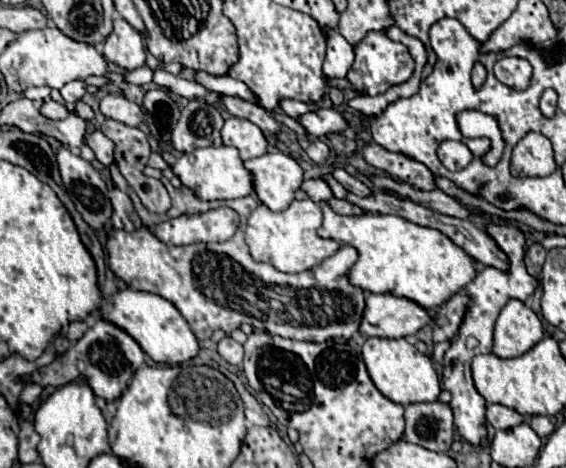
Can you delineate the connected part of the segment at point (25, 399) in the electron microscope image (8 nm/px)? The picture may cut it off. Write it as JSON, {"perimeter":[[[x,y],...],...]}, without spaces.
{"perimeter":[[[32,383],[31,385],[24,388],[24,390],[20,394],[20,404],[28,404],[31,405],[35,402],[42,394],[43,387]]]}

